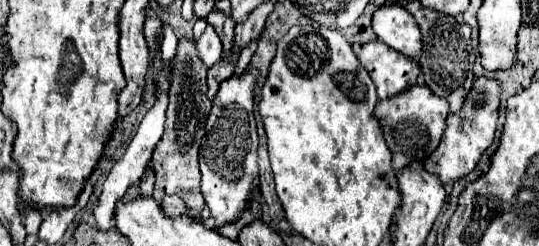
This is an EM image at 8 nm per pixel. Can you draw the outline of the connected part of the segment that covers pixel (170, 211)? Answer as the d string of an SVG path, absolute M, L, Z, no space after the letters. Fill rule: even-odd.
M164 195L162 213L166 217L180 217L184 213L184 201L180 201L180 197L176 197L176 195Z

